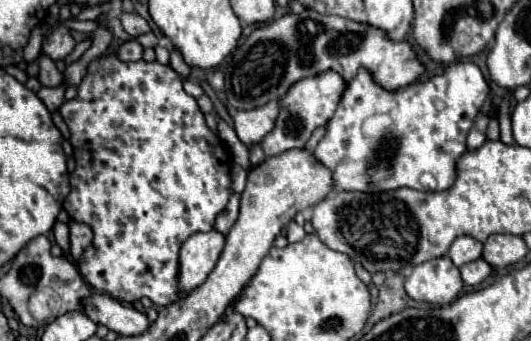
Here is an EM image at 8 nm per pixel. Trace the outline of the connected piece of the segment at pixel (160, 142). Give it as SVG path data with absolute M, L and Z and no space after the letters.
M114 53L104 55L88 65L88 71L86 71L82 83L78 85L78 95L60 107L60 115L64 117L64 121L72 133L70 143L72 143L72 147L76 147L74 149L76 151L76 169L70 175L70 193L64 201L64 209L68 211L72 221L90 225L90 229L94 231L94 245L90 245L78 261L78 269L80 269L82 277L86 279L86 283L90 283L94 289L108 293L114 299L120 299L126 303L134 303L140 297L148 297L158 309L164 309L164 307L184 299L186 293L178 289L178 251L190 235L194 235L198 231L210 231L214 227L216 215L226 207L228 197L231 195L230 165L232 165L232 159L230 159L228 151L222 149L224 143L220 141L220 137L206 125L196 99L186 95L186 91L182 89L182 77L170 65L160 65L156 61L148 63L148 61L140 59L136 63L126 63L126 61L120 61L118 55L114 55Z

